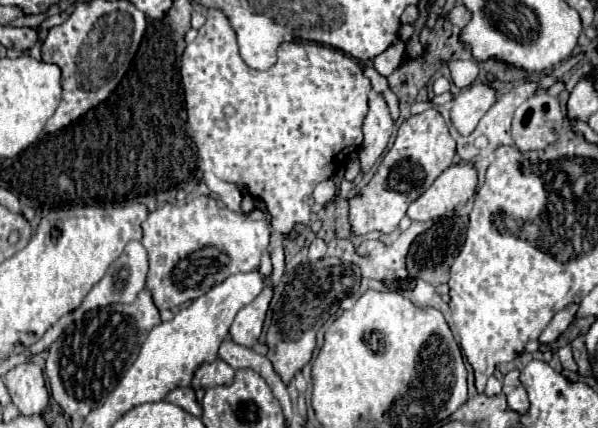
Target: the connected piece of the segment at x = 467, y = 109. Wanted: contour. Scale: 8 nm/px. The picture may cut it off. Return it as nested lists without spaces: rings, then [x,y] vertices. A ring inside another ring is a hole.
[[[473,83],[463,89],[451,107],[451,123],[461,135],[469,135],[479,119],[493,107],[497,101],[497,93],[489,83]]]

